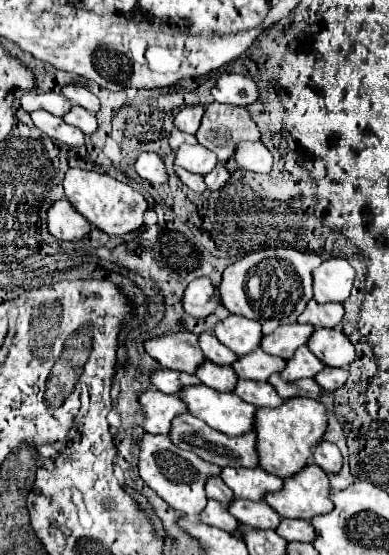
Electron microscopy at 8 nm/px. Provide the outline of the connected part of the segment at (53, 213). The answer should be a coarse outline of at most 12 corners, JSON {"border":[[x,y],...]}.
{"border":[[67,199],[47,211],[47,225],[61,241],[81,239],[89,221]]}

